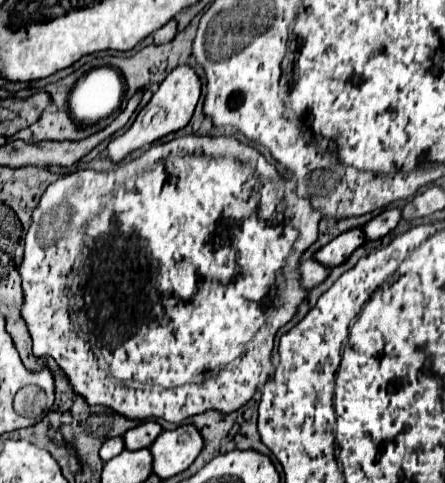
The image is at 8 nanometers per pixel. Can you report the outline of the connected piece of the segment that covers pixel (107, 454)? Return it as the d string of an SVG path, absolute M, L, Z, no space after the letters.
M113 438L113 440L105 440L105 444L101 446L101 450L99 450L99 458L103 460L103 462L107 462L107 460L111 460L111 458L115 458L117 454L121 454L123 452L123 438Z

